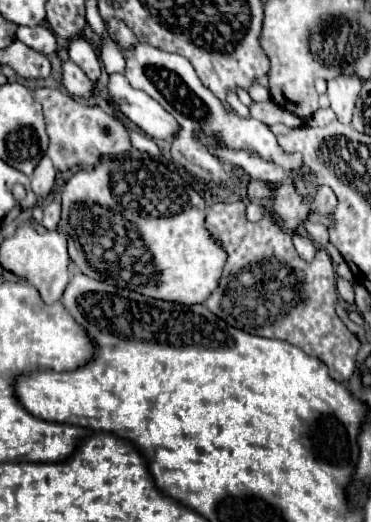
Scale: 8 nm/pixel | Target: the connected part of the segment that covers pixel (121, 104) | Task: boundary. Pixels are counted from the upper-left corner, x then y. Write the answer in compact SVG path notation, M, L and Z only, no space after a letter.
M110 74L108 92L116 108L148 136L172 140L172 134L178 130L176 120L146 92L132 88L124 74Z

